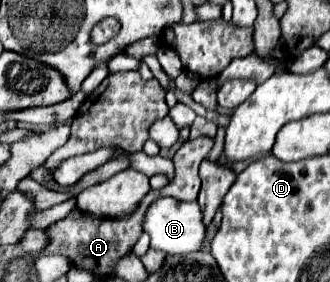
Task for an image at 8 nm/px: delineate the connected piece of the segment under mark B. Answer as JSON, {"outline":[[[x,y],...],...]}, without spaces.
{"outline":[[[171,197],[157,199],[147,209],[143,231],[149,233],[151,247],[161,249],[167,255],[175,255],[175,253],[183,255],[183,253],[199,251],[205,241],[205,225],[203,225],[203,213],[201,213],[199,205],[197,203],[183,203],[183,201],[177,201]]]}

